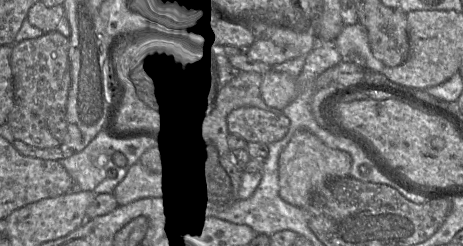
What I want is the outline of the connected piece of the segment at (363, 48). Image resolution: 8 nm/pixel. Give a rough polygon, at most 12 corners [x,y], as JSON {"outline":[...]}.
{"outline":[[361,23],[346,25],[334,41],[343,60],[355,53],[367,68],[386,67],[374,56]]}

